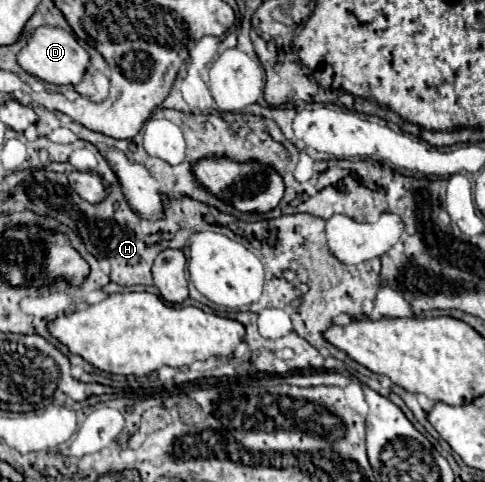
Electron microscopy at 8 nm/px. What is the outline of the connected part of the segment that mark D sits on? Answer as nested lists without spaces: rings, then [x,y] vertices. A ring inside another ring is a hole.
[[[38,27],[34,29],[26,47],[20,49],[18,65],[30,75],[48,83],[78,85],[88,67],[88,53],[78,45],[78,41],[68,31],[58,27]]]

